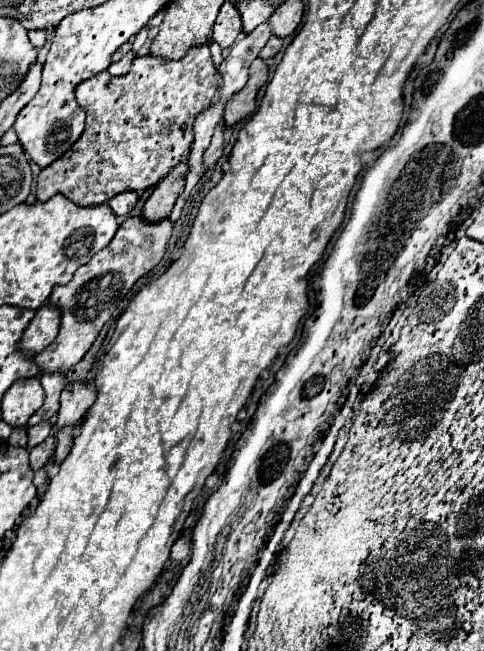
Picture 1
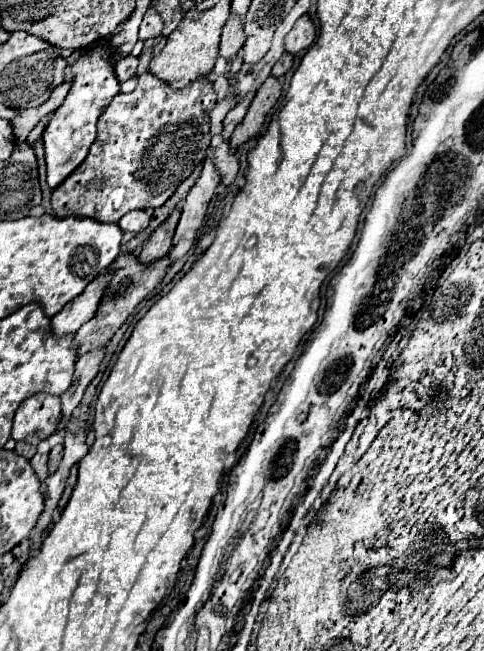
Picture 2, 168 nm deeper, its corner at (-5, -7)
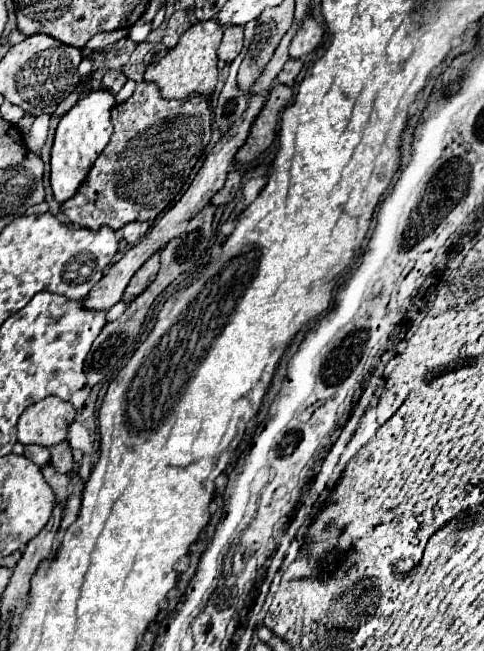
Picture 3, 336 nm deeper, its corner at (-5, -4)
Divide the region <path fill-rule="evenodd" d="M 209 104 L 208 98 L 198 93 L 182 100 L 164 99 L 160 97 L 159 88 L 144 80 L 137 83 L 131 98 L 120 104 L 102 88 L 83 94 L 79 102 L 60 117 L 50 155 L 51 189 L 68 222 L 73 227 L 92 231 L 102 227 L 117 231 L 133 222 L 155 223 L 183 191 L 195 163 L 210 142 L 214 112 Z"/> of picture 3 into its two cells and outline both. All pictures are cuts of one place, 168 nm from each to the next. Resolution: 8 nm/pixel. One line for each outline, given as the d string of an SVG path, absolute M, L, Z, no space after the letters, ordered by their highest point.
M141 81L137 83L133 95L124 103L115 104L111 111L114 130L107 147L91 170L83 185L79 187L75 197L61 204L61 212L68 217L73 227L98 231L107 227L117 231L133 222L152 222L168 210L169 206L187 183L195 163L203 155L209 139L211 139L214 112L210 109L208 98L192 94L182 100L167 100L160 97L159 88L154 84Z
M100 88L83 94L79 102L67 114L60 117L50 155L50 184L57 203L63 204L71 197L75 197L79 187L86 181L95 160L107 147L114 130L111 111L115 104L114 95Z

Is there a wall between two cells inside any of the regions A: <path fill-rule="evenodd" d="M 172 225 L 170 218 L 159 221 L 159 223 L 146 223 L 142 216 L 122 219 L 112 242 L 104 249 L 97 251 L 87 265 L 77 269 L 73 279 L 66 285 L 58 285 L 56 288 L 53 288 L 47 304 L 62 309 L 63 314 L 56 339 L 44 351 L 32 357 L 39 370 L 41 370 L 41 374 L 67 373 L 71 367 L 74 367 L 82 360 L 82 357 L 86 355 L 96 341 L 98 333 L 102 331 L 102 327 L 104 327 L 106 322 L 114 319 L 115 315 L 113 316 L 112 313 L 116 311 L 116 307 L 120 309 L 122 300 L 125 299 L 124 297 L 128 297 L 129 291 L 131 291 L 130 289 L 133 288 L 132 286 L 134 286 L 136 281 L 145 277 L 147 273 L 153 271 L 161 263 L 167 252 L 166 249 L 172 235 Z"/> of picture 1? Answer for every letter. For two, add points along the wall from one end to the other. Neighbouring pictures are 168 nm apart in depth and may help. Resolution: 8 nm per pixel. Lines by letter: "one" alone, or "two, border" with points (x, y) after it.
A: one

